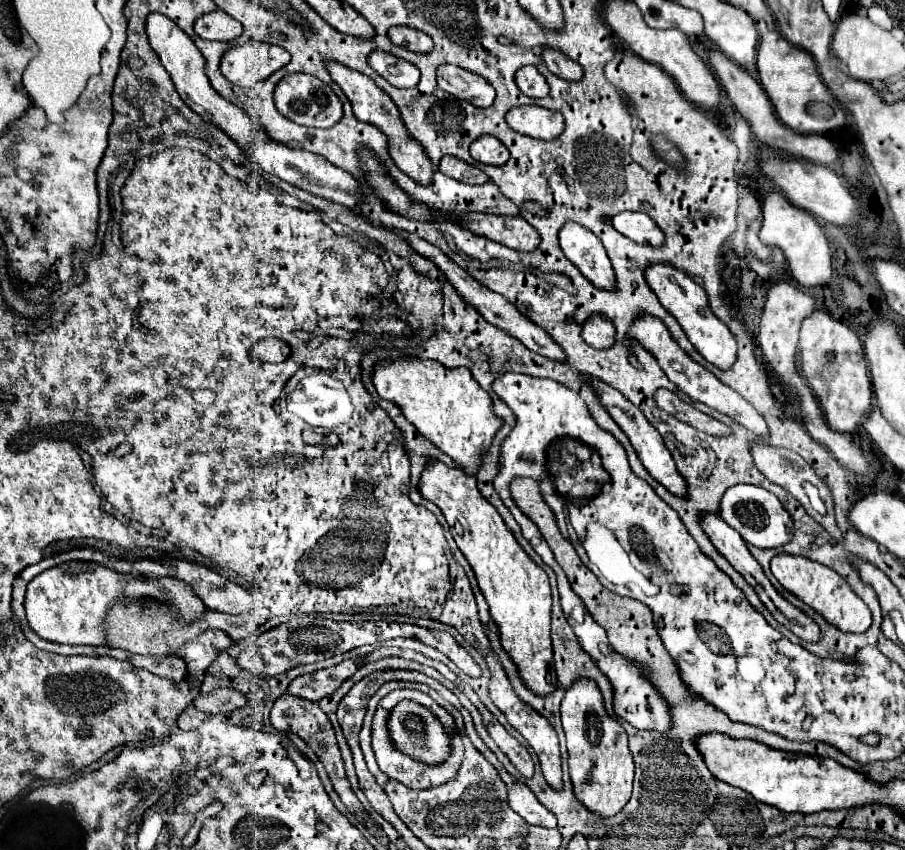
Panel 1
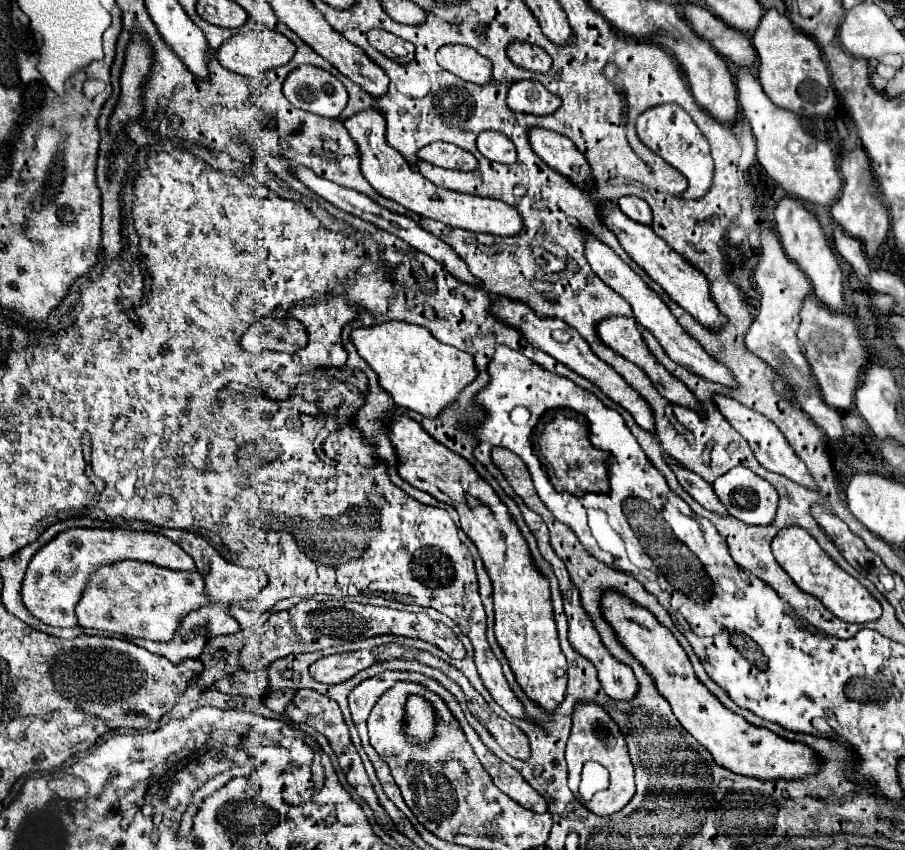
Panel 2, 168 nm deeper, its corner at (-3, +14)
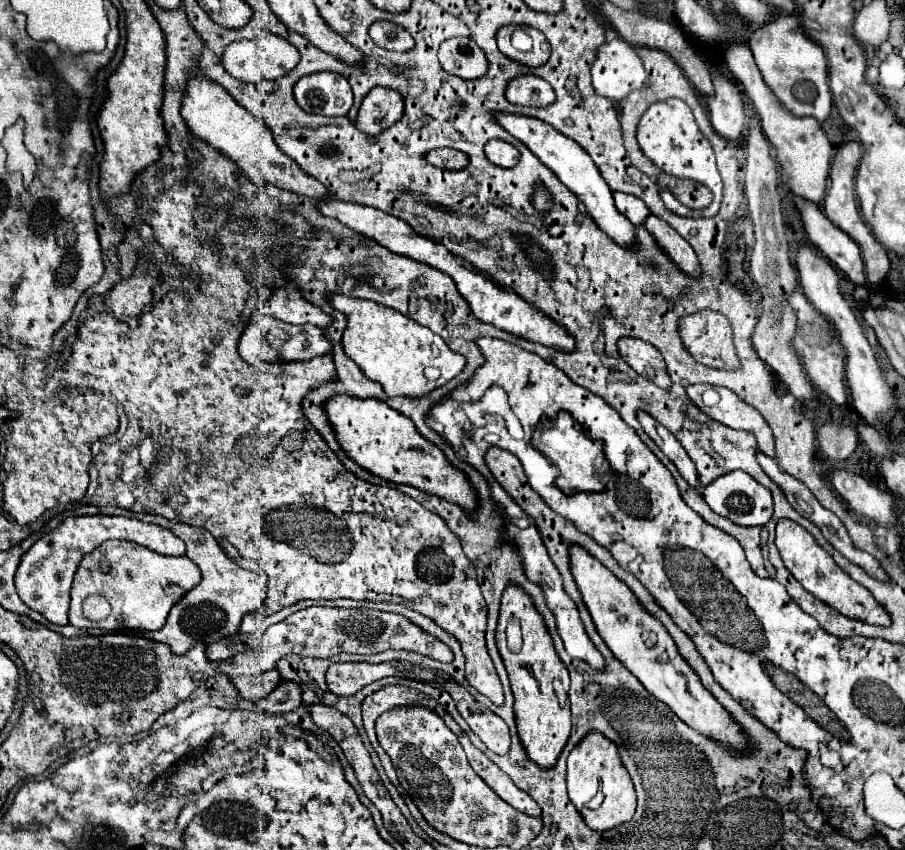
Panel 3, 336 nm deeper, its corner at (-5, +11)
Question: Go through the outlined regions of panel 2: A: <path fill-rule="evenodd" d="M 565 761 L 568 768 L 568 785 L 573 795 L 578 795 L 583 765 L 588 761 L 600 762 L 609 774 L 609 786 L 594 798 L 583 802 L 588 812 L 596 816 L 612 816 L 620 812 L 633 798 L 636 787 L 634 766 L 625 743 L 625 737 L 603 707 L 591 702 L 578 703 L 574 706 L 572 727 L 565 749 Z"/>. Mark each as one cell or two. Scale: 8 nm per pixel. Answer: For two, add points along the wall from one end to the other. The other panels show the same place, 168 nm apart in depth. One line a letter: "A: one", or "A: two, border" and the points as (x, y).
A: one

